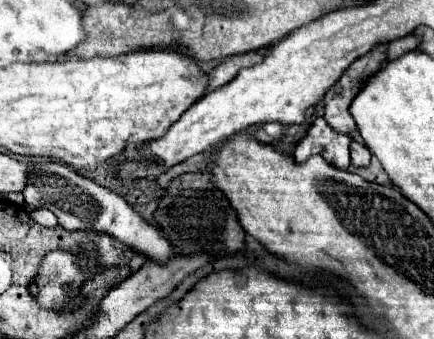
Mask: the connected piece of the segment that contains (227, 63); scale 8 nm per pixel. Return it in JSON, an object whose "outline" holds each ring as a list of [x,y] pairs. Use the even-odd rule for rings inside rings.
{"outline":[[[248,52],[248,54],[238,54],[238,56],[230,56],[228,60],[224,60],[222,64],[218,64],[212,72],[208,72],[208,86],[206,86],[206,92],[212,92],[224,84],[228,84],[230,80],[236,78],[238,70],[242,70],[244,66],[254,66],[262,60],[262,54],[258,52]]]}

